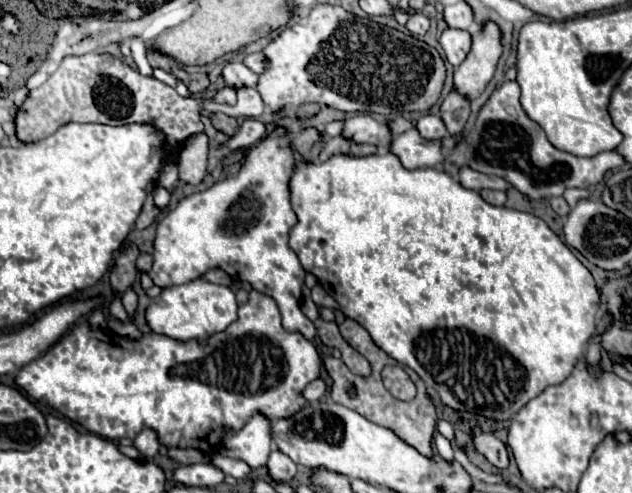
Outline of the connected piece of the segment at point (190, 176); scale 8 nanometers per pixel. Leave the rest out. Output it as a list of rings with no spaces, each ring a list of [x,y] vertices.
[[[205,132],[189,136],[185,148],[179,154],[179,174],[187,184],[199,184],[207,174],[209,138]]]

